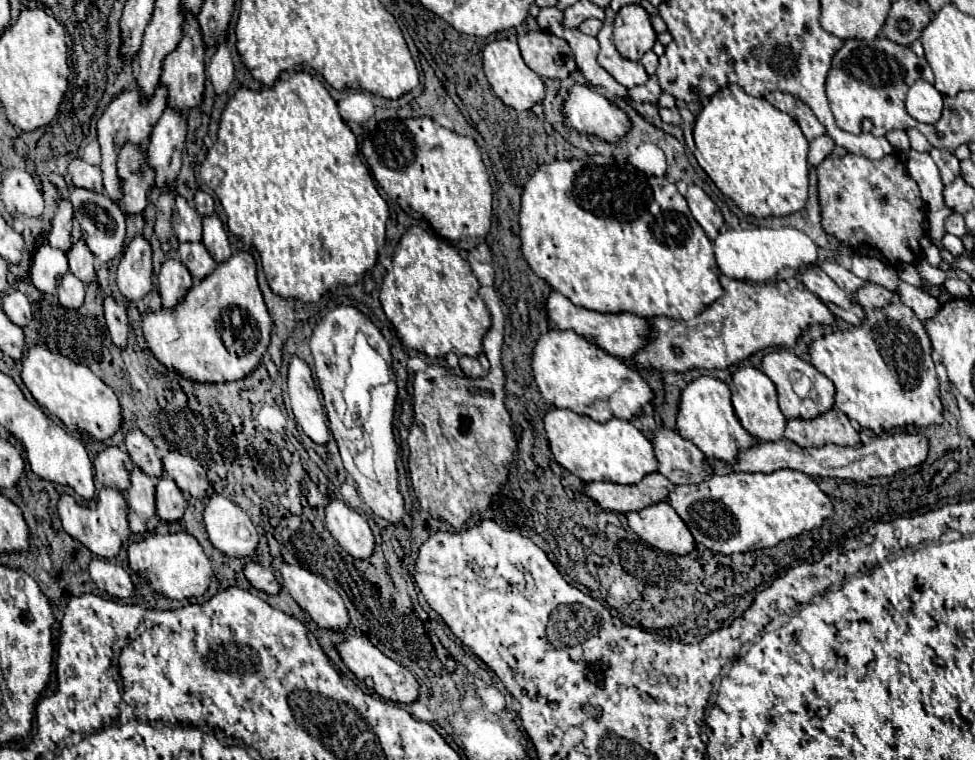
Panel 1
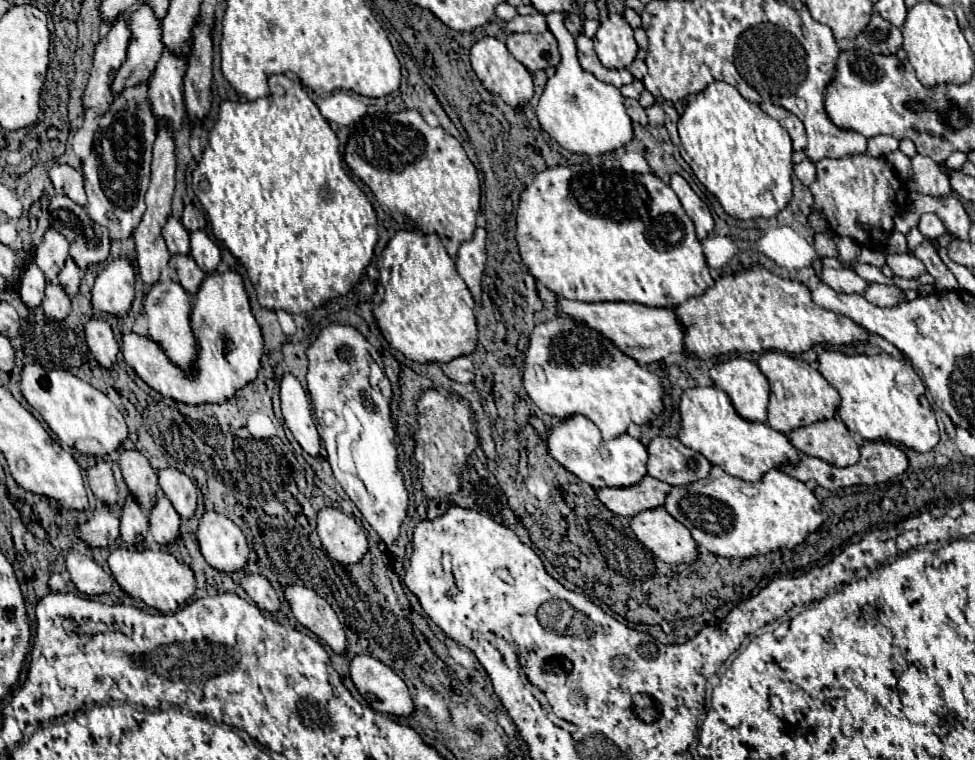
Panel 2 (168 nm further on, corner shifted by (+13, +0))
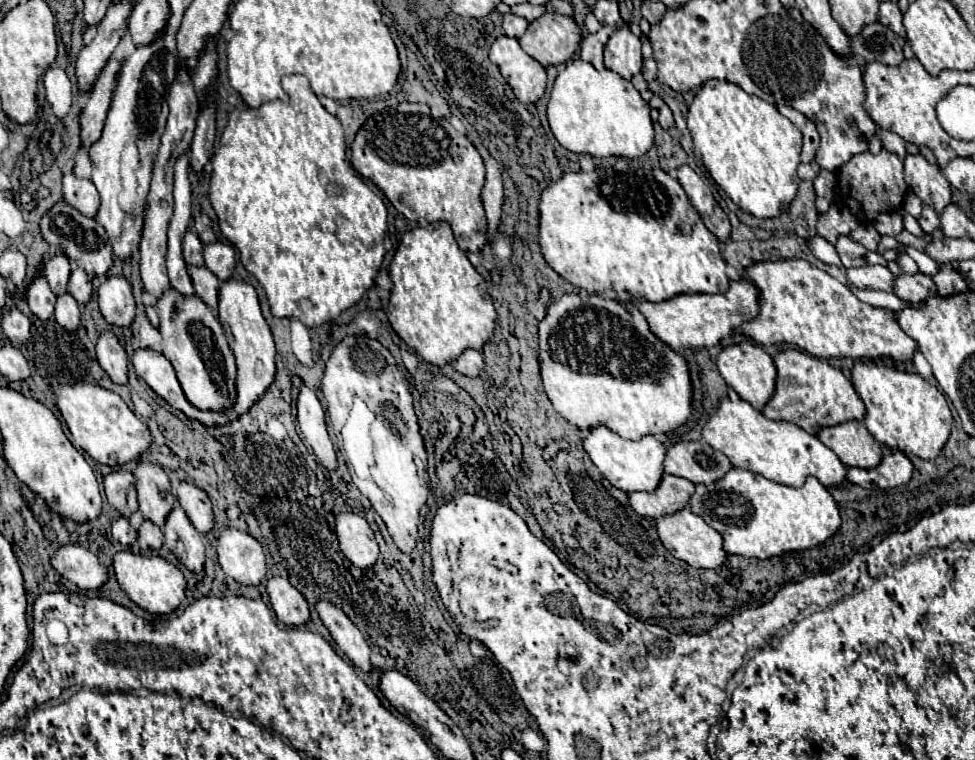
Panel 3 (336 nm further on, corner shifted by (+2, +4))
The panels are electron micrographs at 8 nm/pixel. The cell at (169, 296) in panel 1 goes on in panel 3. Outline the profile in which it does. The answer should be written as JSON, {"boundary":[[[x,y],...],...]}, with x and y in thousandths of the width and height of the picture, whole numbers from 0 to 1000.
{"boundary":[[[175,379],[161,395],[161,413],[165,418],[163,437],[167,442],[167,468],[177,479],[190,524],[204,539],[237,539],[243,521],[241,471],[227,426],[212,400],[202,389],[192,392]]]}

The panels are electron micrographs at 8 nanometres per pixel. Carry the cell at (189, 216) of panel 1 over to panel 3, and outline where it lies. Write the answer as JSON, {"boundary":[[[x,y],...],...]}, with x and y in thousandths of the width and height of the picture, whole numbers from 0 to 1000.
{"boundary":[[[192,303],[192,308],[188,311],[188,337],[190,337],[190,345],[196,350],[210,347],[208,345],[208,318],[198,303]]]}

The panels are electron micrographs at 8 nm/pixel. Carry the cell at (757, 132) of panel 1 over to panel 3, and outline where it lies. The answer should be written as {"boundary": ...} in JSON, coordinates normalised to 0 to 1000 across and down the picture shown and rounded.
{"boundary":[[[725,105],[719,121],[711,129],[707,147],[705,147],[705,166],[709,174],[712,196],[731,237],[746,253],[746,258],[764,279],[776,287],[795,287],[815,261],[817,250],[817,218],[819,218],[819,200],[822,200],[822,174],[803,153],[799,145],[781,132],[778,126],[770,126],[762,121],[758,113],[750,108]]]}

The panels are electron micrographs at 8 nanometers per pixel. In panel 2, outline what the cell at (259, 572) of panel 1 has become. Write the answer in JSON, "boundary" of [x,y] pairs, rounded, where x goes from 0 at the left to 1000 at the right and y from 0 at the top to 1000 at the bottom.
{"boundary":[[[256,755],[256,758],[250,758],[246,768],[248,768],[248,774],[252,776],[252,782],[263,792],[265,800],[275,803],[275,805],[287,803],[285,782],[283,782],[283,776],[279,774],[279,768],[277,768],[271,758],[267,758],[267,755]]]}

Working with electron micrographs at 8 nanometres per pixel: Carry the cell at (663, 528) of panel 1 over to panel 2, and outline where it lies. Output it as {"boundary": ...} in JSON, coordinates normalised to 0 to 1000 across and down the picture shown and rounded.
{"boundary":[[[669,668],[646,684],[652,708],[679,739],[699,742],[716,734],[716,718],[706,695],[693,687],[681,668]]]}

